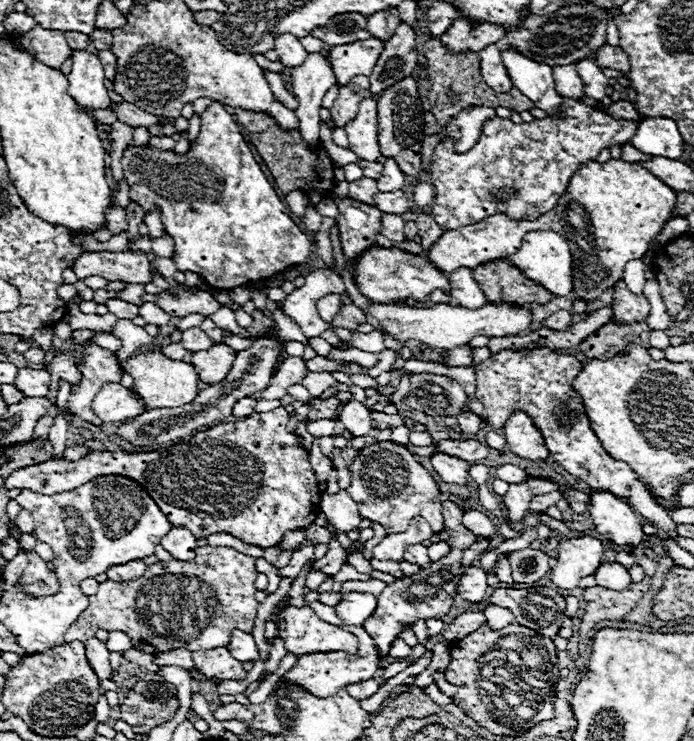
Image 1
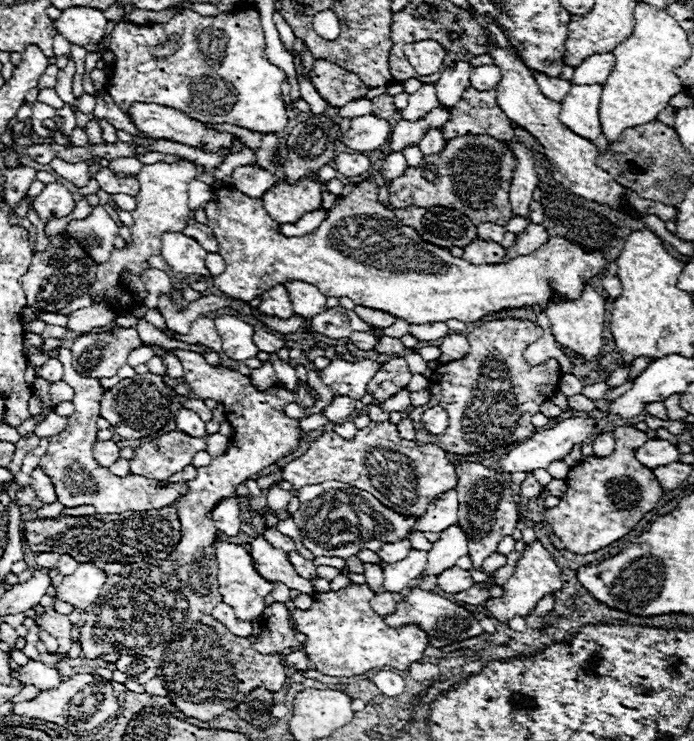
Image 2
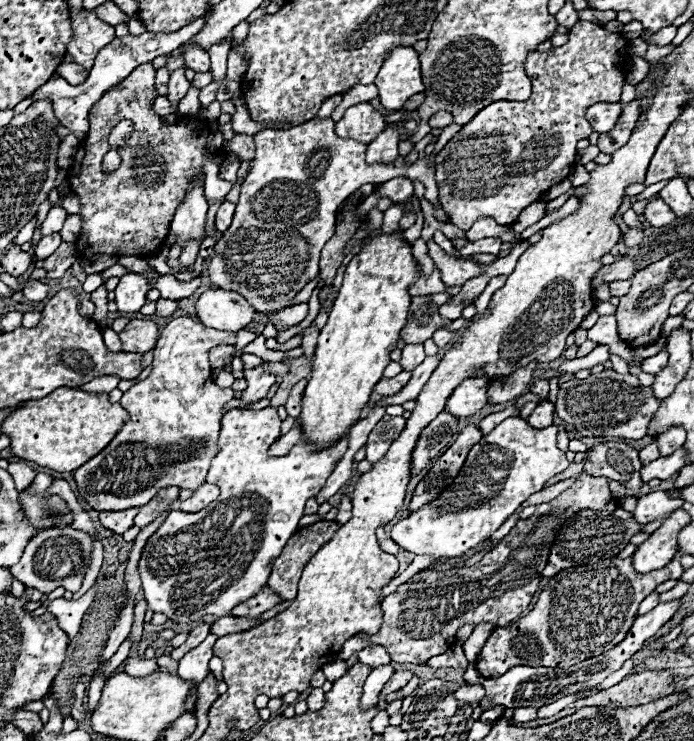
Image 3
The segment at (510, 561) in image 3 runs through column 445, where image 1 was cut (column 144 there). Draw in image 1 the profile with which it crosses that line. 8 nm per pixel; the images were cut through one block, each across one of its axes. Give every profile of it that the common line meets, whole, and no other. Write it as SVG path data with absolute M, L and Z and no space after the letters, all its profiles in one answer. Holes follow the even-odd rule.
M204 546L198 548L196 558L190 562L180 560L168 560L168 562L156 562L148 566L144 576L130 582L102 582L98 588L98 594L90 596L90 606L82 616L68 628L64 634L64 642L70 644L74 640L86 642L88 638L94 638L96 630L120 630L128 634L132 640L132 648L146 652L146 654L158 654L158 652L170 652L176 648L186 648L190 652L204 652L210 648L228 646L232 638L232 630L252 632L254 618L258 610L258 602L254 598L256 588L256 566L254 558L240 554L232 548L212 548Z

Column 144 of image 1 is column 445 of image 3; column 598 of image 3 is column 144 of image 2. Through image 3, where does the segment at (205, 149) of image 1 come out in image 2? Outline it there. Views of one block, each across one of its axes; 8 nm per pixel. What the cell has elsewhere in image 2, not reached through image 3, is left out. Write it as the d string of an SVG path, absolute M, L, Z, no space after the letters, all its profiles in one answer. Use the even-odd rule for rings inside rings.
M244 6L232 14L218 16L202 16L194 10L184 10L182 14L176 14L170 22L152 26L130 26L118 22L110 38L110 50L116 54L116 60L114 72L106 84L106 92L124 112L132 102L154 102L176 108L200 122L238 124L242 128L264 134L282 132L288 124L286 106L280 92L280 84L286 80L286 74L266 60L264 48L264 30L260 26L260 14L254 6ZM174 34L178 36L176 52L168 58L154 58L150 50L166 44Z

